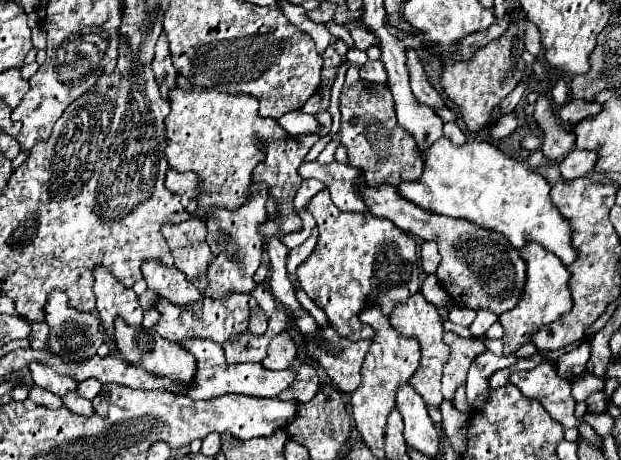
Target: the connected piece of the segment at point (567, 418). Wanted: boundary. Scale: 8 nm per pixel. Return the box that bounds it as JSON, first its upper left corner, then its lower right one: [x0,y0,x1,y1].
[509,363,579,427]

